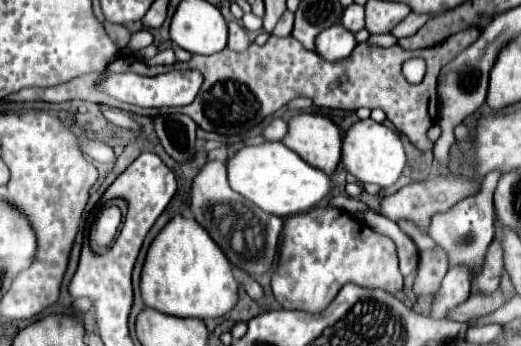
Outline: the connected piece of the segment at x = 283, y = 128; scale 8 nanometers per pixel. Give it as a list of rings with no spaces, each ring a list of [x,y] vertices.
[[[273,118],[273,120],[269,122],[269,126],[263,128],[261,134],[263,134],[265,140],[273,142],[273,140],[283,140],[285,132],[287,132],[287,122],[281,120],[281,118]]]

